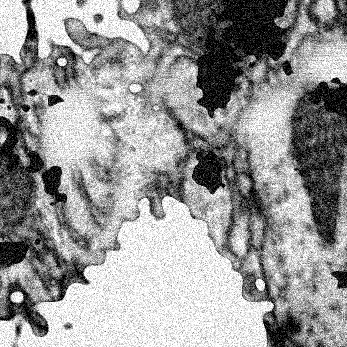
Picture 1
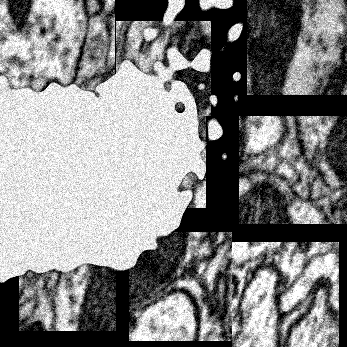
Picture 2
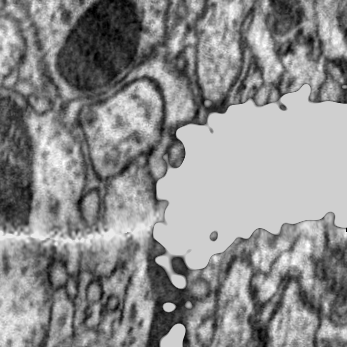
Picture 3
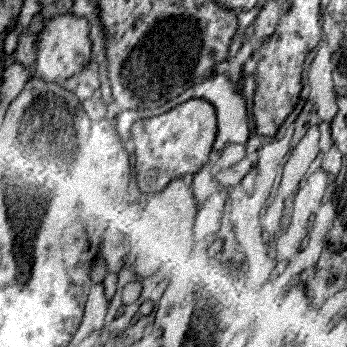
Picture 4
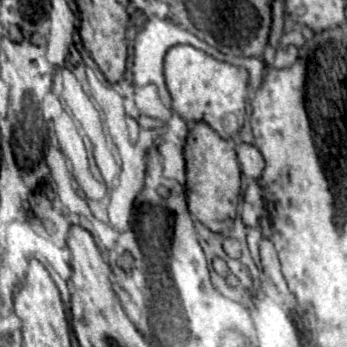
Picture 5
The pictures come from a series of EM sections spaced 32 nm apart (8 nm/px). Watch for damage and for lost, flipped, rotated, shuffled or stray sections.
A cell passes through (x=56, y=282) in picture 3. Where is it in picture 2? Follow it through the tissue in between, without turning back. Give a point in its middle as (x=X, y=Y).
(x=92, y=1)

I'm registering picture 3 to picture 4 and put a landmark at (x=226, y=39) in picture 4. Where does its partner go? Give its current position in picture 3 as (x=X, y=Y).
(x=160, y=14)

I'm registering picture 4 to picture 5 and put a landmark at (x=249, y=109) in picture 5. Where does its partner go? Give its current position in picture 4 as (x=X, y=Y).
(x=131, y=161)

